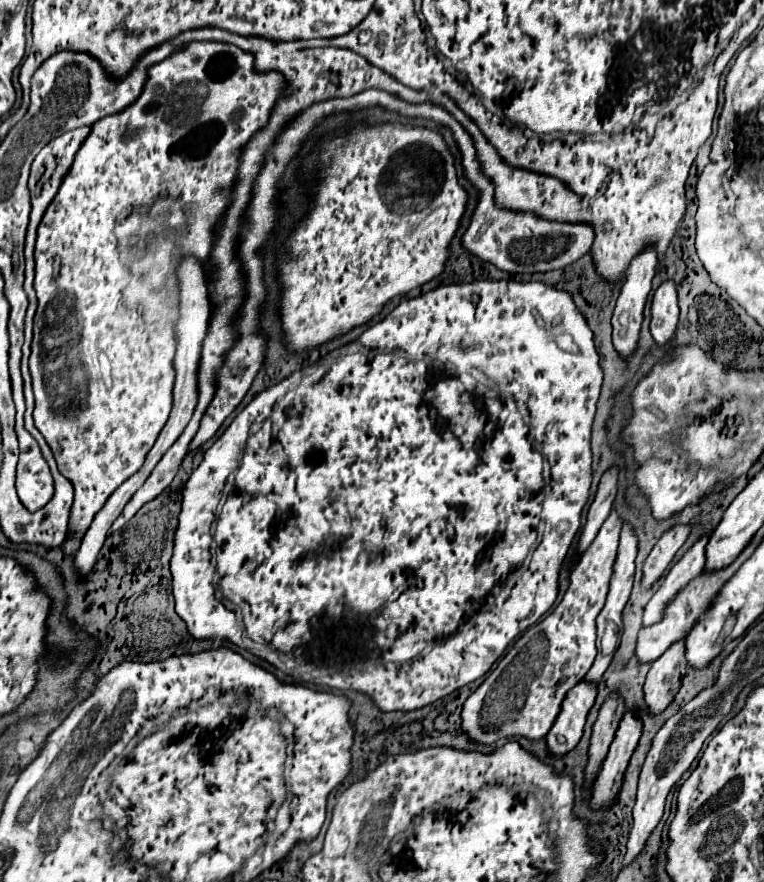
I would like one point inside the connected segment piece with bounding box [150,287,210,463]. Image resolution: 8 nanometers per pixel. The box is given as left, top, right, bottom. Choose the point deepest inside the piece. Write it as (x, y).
(191, 327)

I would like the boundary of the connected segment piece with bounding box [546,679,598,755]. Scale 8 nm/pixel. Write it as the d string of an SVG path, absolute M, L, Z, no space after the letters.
M584 679L578 685L574 685L574 689L570 693L566 693L566 697L562 701L562 709L560 709L550 733L546 735L548 749L554 755L564 755L566 751L576 747L576 743L582 737L582 727L586 723L586 715L588 715L590 707L594 705L596 693L598 693L598 683L588 685L588 681L584 681Z

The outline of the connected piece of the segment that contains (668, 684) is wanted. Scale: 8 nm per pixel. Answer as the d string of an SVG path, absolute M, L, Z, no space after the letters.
M678 639L652 663L644 683L644 699L650 707L650 713L664 711L678 693L680 681L686 675L688 667L684 653L686 639Z

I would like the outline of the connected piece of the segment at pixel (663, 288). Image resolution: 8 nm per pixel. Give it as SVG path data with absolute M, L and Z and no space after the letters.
M672 281L662 283L652 299L652 321L650 331L658 345L666 345L674 339L678 325L678 301L676 301L676 287Z

